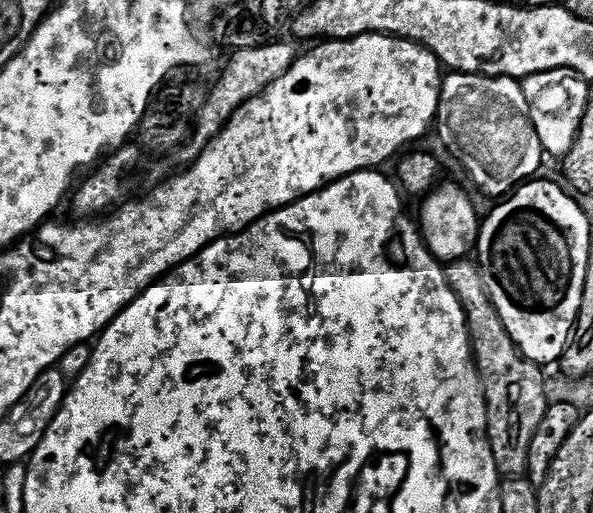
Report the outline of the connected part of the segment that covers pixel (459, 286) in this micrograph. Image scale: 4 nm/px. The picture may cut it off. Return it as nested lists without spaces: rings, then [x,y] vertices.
[[[471,259],[456,260],[447,265],[446,275],[466,314],[472,354],[476,358],[480,385],[484,387],[484,405],[488,408],[488,441],[496,468],[504,478],[524,476],[528,471],[534,430],[538,430],[550,403],[548,392],[544,389],[544,376],[540,373],[543,372],[541,365],[527,360],[516,349],[514,338],[506,334],[506,326],[502,326],[502,318],[498,318],[498,310],[484,285],[484,273]]]

